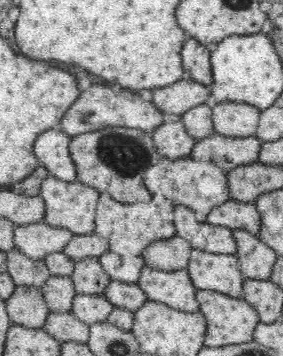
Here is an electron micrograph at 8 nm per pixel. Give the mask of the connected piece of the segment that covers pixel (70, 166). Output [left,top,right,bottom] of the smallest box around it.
[34,127,76,182]

